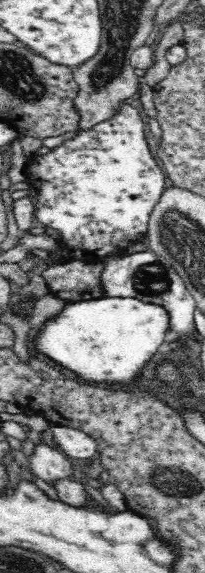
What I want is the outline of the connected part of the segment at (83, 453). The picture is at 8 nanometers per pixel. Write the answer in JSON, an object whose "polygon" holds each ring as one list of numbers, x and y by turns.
{"polygon":[[52,425,48,429,54,449,66,453,70,459,92,459,98,453,98,443,94,437,68,427]]}

